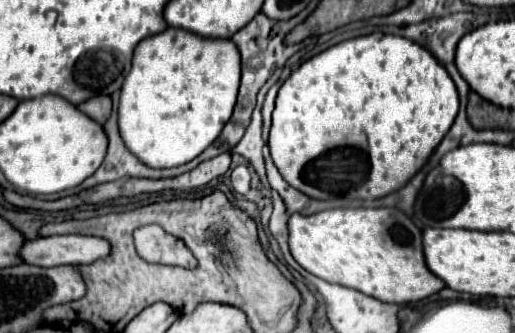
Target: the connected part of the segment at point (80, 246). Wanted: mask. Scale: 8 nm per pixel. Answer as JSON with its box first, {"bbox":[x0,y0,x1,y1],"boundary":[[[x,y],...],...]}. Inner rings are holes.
{"bbox":[21,234,111,268],"boundary":[[[79,234],[47,236],[25,242],[25,246],[21,248],[21,258],[27,264],[37,264],[45,268],[63,266],[63,264],[73,264],[73,266],[93,264],[109,254],[111,254],[111,244],[105,238],[79,236]]]}

